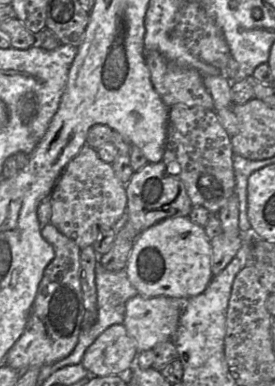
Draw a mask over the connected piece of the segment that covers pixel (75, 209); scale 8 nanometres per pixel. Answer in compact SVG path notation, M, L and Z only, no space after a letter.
M85 144L62 171L50 202L50 223L83 249L92 246L101 232L111 229L126 215L126 185L117 178L112 164L102 161L97 151Z

